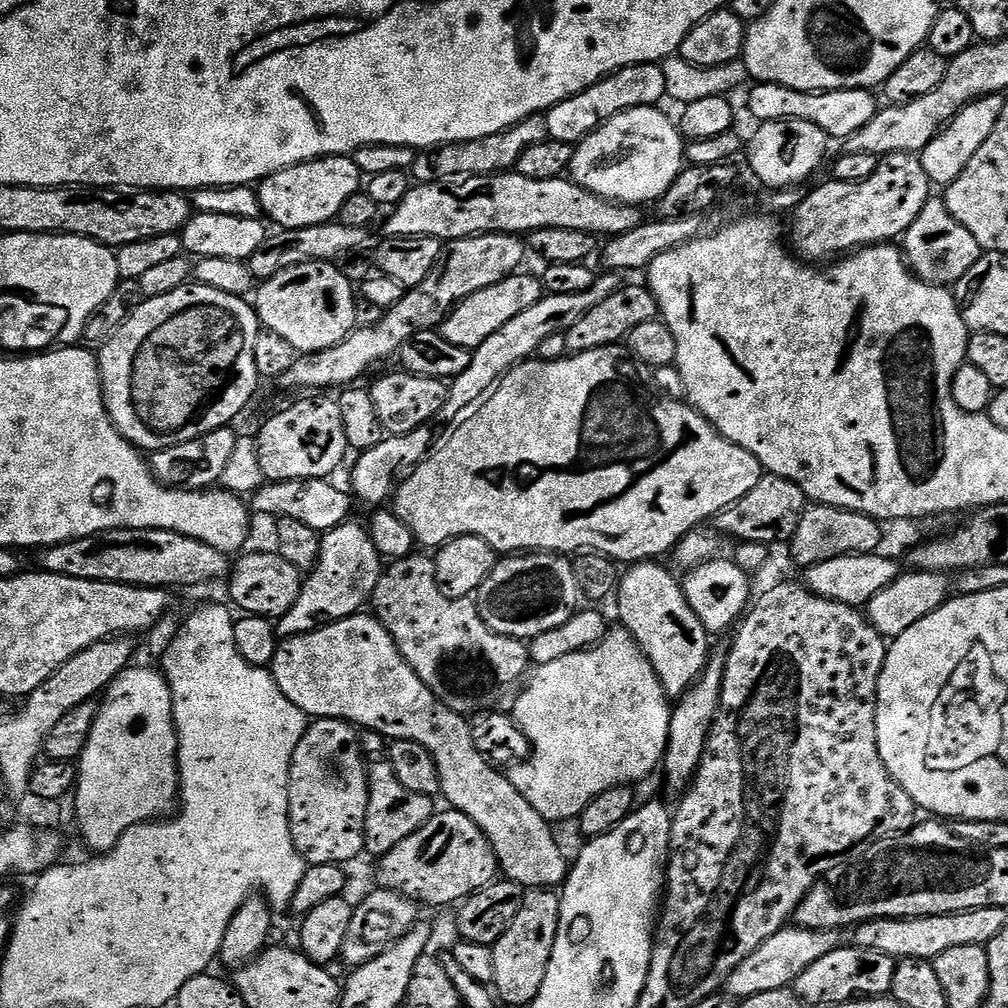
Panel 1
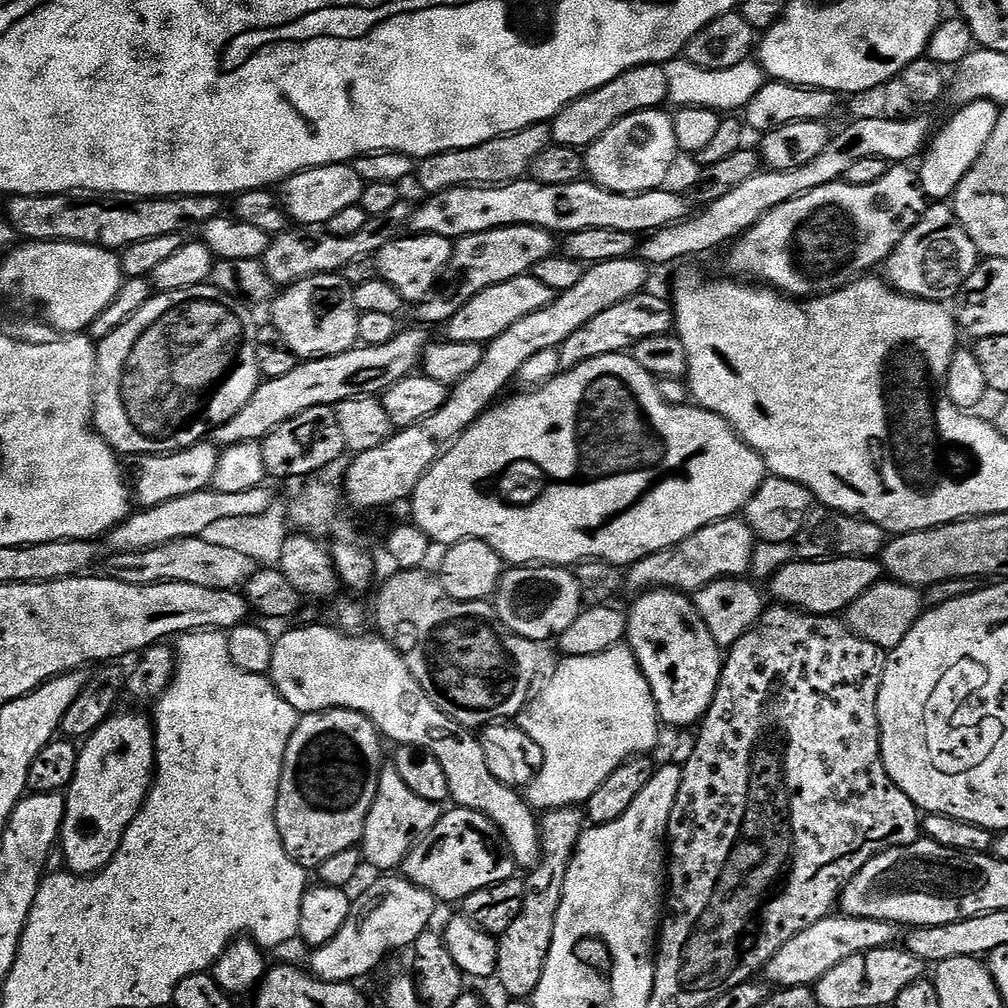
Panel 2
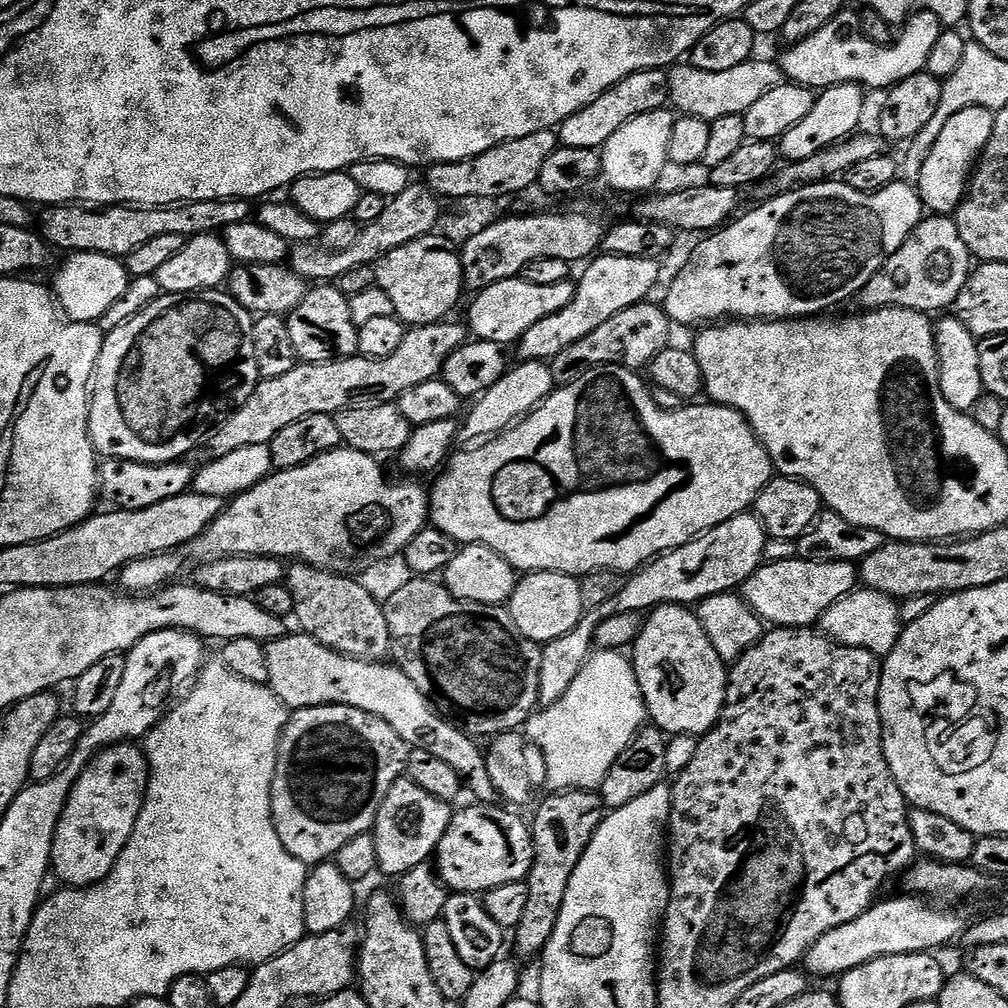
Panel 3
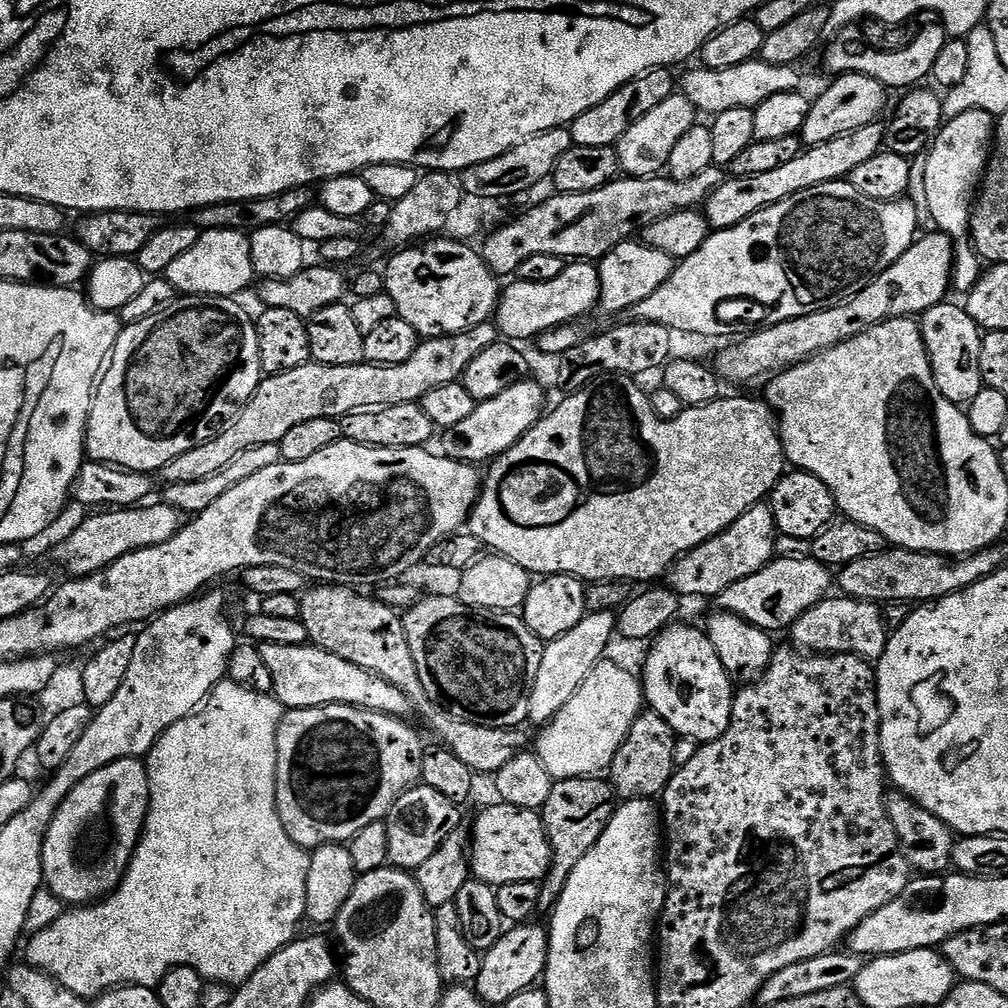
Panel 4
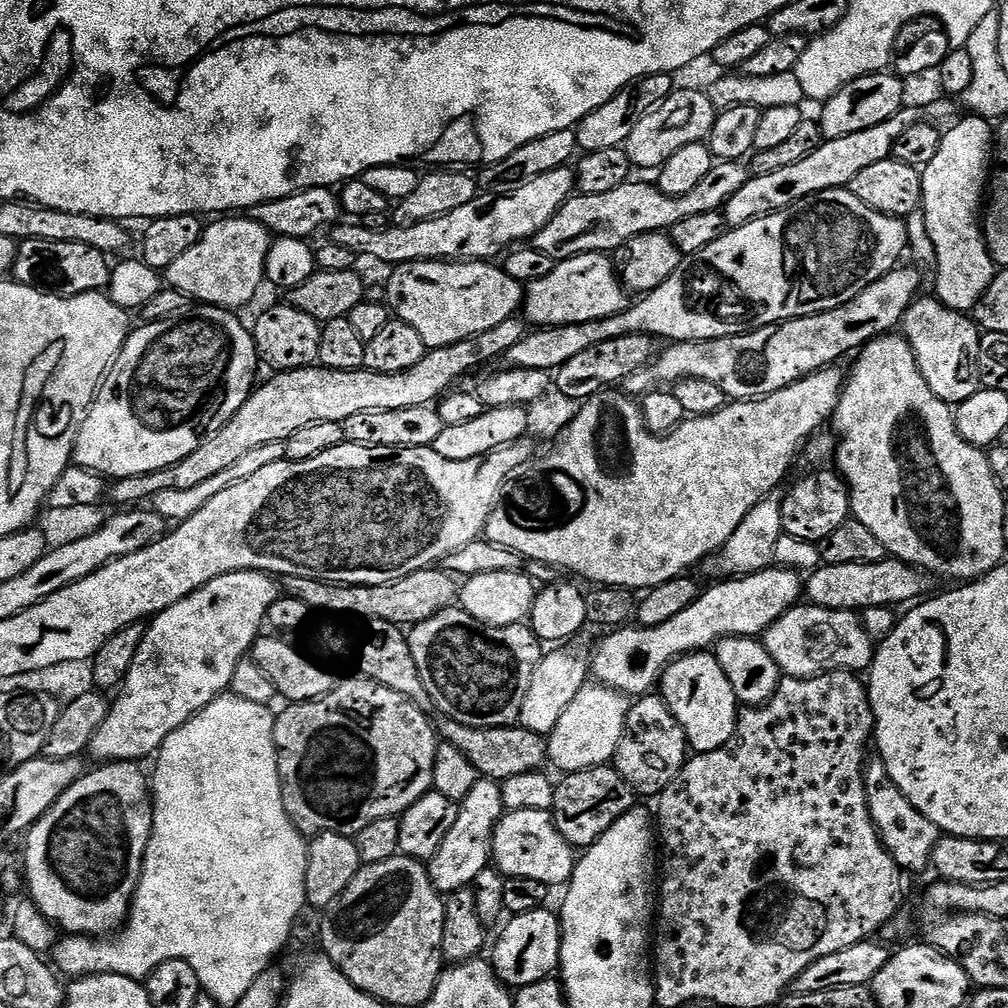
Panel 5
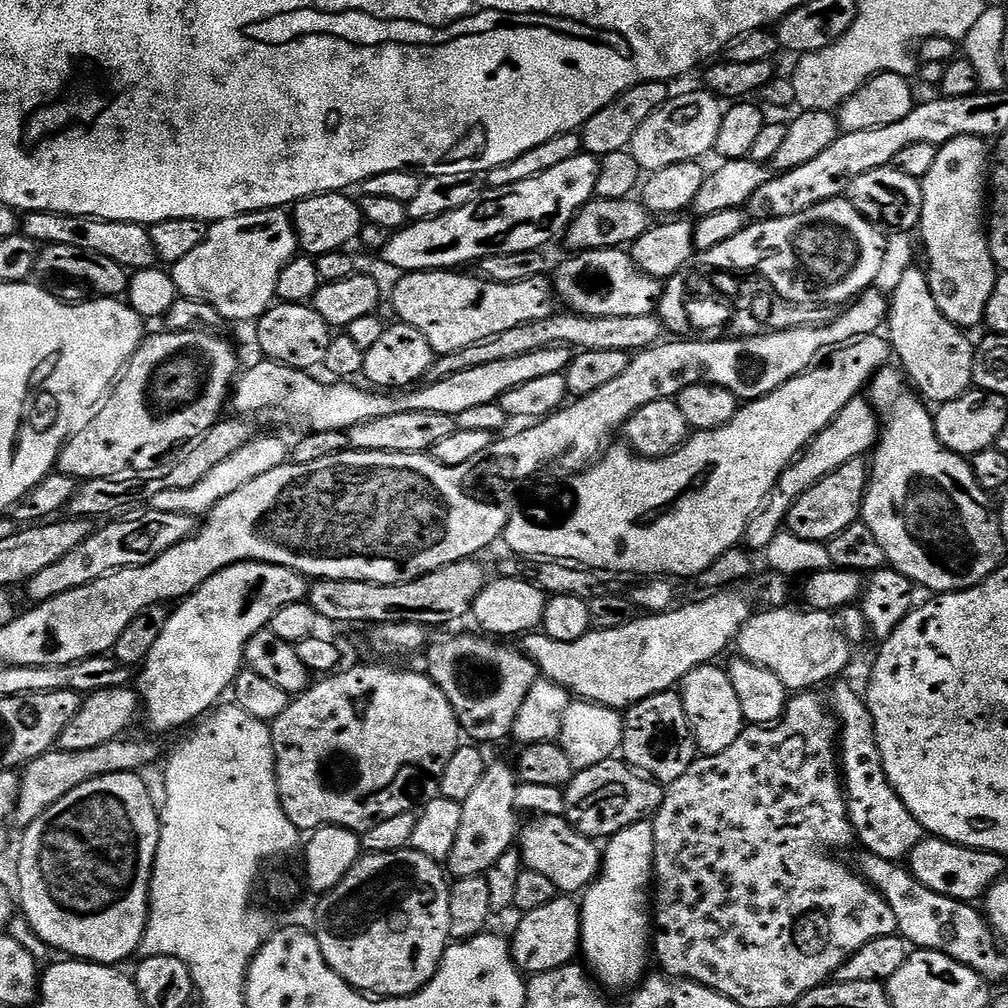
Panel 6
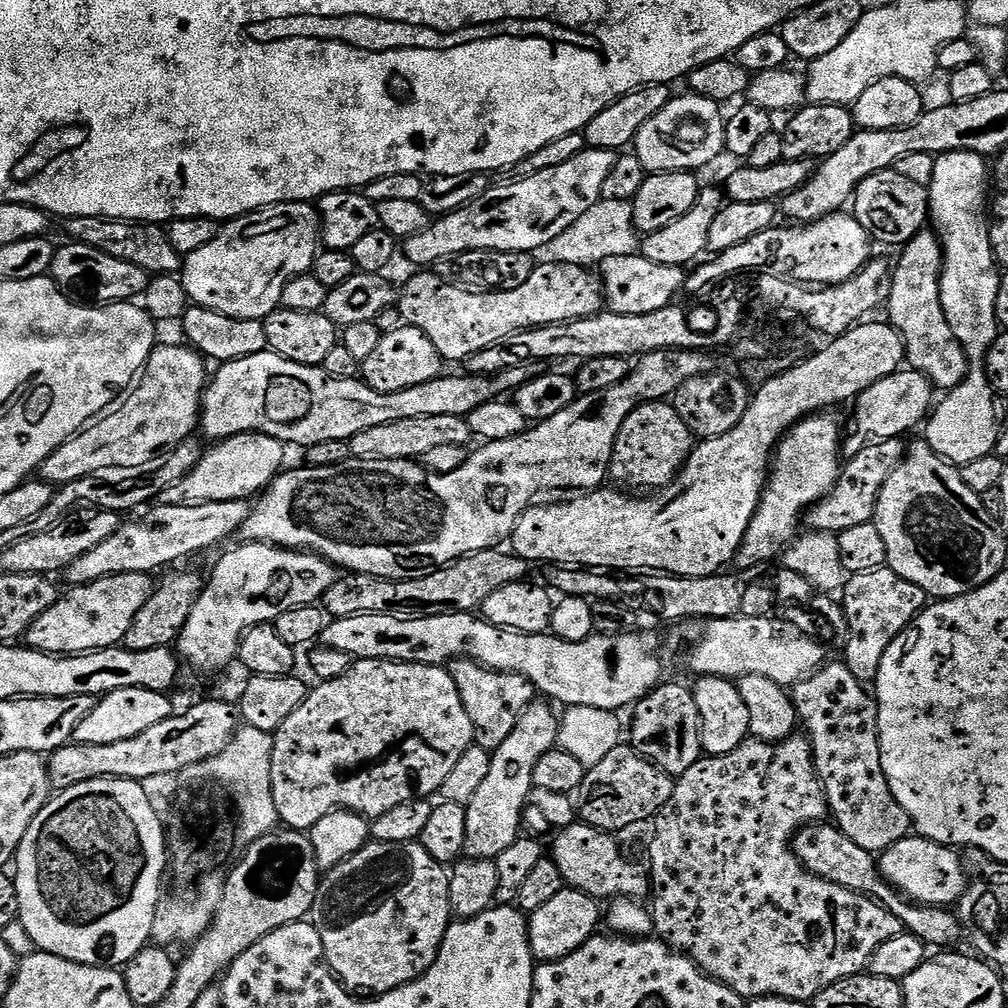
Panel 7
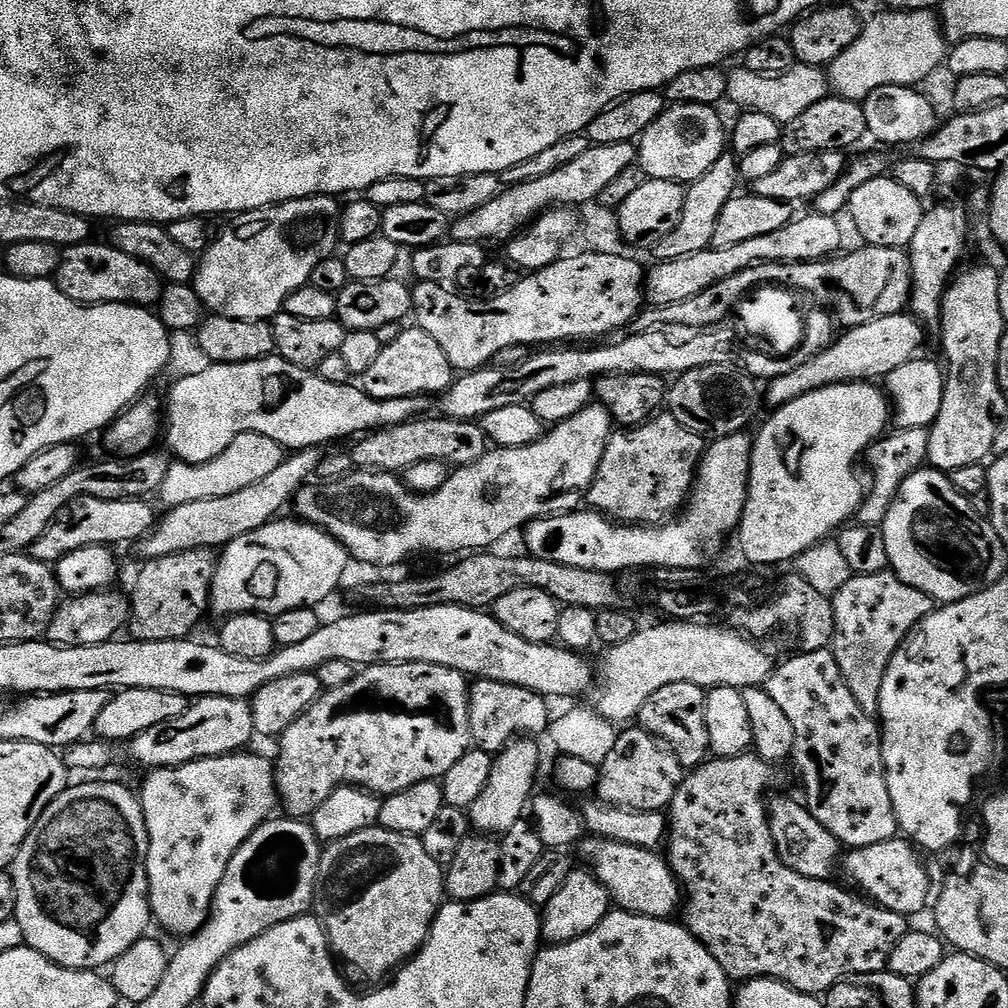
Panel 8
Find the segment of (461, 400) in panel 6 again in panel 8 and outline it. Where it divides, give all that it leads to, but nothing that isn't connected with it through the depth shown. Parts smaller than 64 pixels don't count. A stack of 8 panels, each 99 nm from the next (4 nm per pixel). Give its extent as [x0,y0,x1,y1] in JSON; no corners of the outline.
[166,354,430,464]

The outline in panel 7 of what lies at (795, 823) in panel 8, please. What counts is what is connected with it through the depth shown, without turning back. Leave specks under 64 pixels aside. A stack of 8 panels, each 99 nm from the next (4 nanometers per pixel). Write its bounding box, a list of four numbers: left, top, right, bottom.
[791,822,962,946]

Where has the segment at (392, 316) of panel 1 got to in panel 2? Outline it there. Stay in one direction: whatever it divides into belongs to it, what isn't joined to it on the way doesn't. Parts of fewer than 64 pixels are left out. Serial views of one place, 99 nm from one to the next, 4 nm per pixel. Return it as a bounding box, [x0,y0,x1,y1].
[415,224,558,325]

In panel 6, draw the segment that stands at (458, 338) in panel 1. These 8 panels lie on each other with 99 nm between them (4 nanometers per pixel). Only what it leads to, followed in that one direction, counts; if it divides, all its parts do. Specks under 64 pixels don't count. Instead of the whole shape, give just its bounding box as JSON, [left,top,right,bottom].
[554,247,665,318]

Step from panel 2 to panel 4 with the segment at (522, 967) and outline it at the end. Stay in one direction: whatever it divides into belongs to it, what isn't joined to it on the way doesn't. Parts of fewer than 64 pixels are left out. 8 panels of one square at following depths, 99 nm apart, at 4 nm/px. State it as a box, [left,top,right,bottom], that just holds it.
[540,776,618,910]

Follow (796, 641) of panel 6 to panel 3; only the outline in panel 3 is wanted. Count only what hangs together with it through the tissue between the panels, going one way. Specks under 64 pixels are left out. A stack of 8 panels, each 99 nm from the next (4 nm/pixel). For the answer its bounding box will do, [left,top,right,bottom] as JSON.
[818,587,902,658]

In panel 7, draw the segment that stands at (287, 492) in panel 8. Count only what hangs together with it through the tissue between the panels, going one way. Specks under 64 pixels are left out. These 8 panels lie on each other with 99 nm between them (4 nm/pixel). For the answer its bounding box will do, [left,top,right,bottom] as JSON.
[66,500,250,586]

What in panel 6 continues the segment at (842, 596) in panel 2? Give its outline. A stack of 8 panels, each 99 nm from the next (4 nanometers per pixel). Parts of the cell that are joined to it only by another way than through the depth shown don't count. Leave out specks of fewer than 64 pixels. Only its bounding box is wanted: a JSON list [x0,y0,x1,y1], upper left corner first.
[522,590,753,710]

